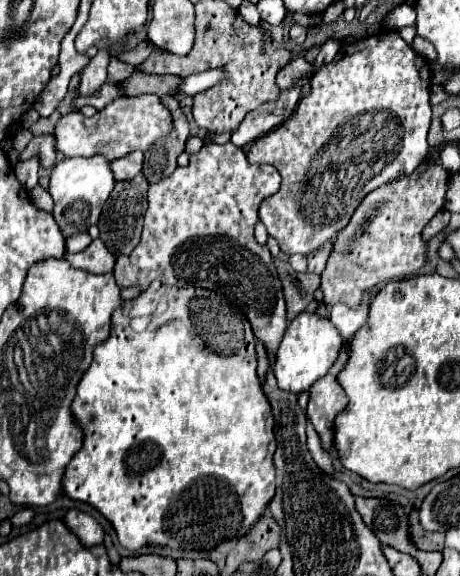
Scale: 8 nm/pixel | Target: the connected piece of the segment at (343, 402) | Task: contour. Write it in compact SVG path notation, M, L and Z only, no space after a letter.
M344 343L344 347L342 347L338 359L334 361L334 365L330 367L330 371L324 377L320 377L310 389L310 403L308 403L306 415L312 421L312 425L316 427L318 435L322 437L322 443L326 449L330 449L330 445L334 441L336 415L340 411L344 411L344 407L348 405L348 397L338 383L338 373L346 365L348 353L350 353L350 345Z

